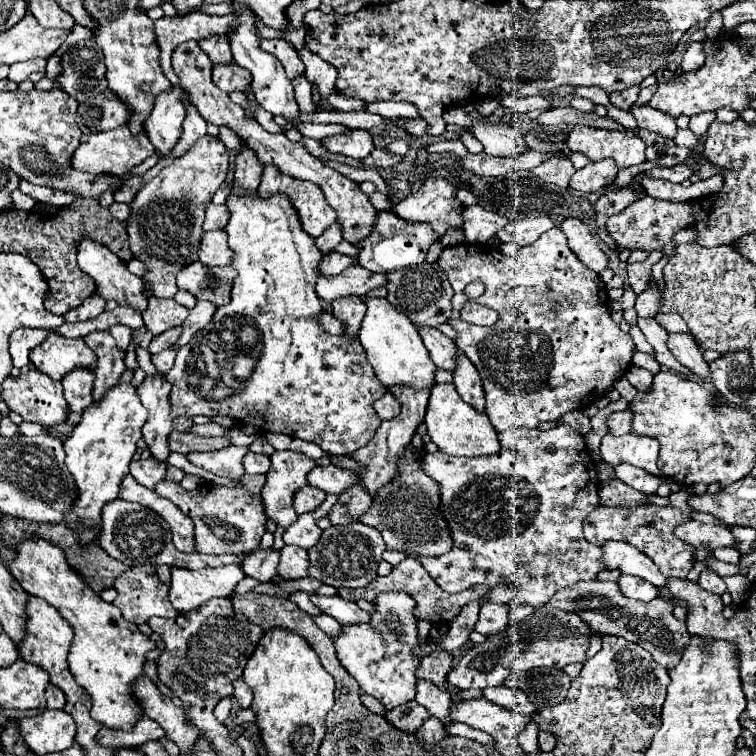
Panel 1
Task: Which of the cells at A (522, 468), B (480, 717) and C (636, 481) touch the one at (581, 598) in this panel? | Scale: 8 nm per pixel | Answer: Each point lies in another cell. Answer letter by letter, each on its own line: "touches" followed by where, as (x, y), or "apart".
A: touches (569, 587)
B: apart
C: apart

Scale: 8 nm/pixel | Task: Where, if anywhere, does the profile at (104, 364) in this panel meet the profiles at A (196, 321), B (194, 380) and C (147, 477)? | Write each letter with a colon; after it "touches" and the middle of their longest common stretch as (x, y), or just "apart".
A: apart
B: apart
C: apart

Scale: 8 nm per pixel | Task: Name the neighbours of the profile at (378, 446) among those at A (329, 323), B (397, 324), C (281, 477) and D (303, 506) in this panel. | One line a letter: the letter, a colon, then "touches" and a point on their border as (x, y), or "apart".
A: apart
B: touches (410, 386)
C: apart
D: apart

